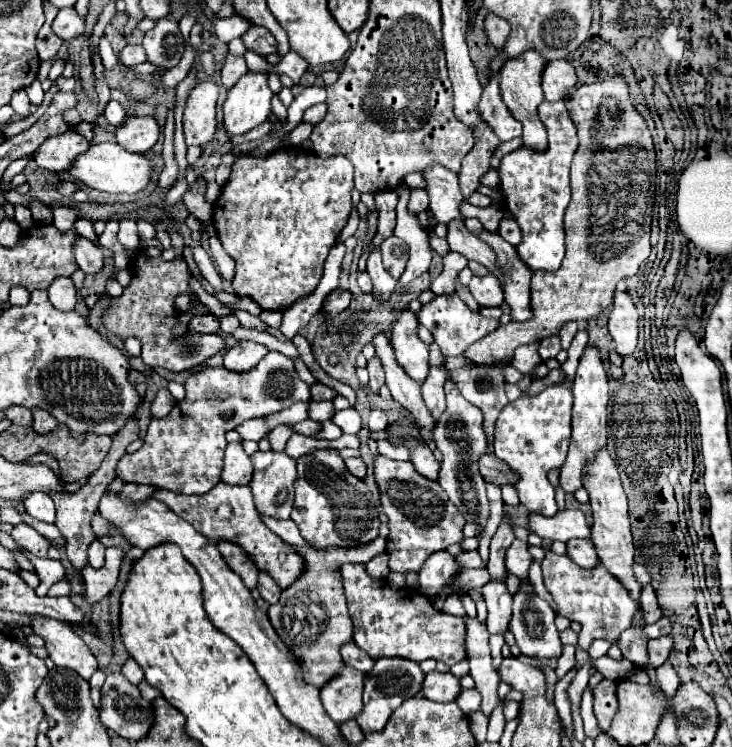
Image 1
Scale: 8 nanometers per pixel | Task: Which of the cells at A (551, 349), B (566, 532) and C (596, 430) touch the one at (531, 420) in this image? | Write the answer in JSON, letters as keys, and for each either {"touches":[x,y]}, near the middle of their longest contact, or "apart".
{"A":"apart","B":{"touches":[543,514]},"C":{"touches":[571,426]}}

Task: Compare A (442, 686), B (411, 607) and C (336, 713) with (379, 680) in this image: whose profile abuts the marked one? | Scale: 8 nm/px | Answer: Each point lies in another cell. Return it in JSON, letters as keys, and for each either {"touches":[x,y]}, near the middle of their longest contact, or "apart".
{"A":{"touches":[422,683]},"B":{"touches":[398,656]},"C":{"touches":[361,696]}}

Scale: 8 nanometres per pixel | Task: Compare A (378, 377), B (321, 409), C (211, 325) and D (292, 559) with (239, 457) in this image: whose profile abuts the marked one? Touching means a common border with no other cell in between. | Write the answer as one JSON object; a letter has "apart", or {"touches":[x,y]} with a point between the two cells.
{"A":"apart","B":"apart","C":"apart","D":{"touches":[234,484]}}

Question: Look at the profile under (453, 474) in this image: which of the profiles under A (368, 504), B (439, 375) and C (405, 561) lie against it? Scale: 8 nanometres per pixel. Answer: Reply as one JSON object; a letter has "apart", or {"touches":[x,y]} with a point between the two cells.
{"A":"apart","B":{"touches":[445,406]},"C":{"touches":[451,502]}}

